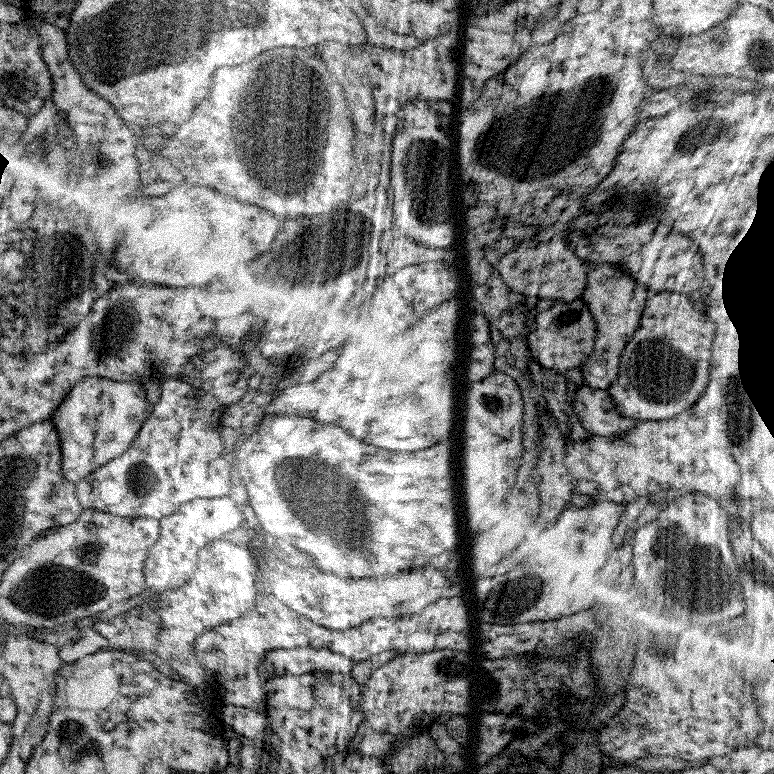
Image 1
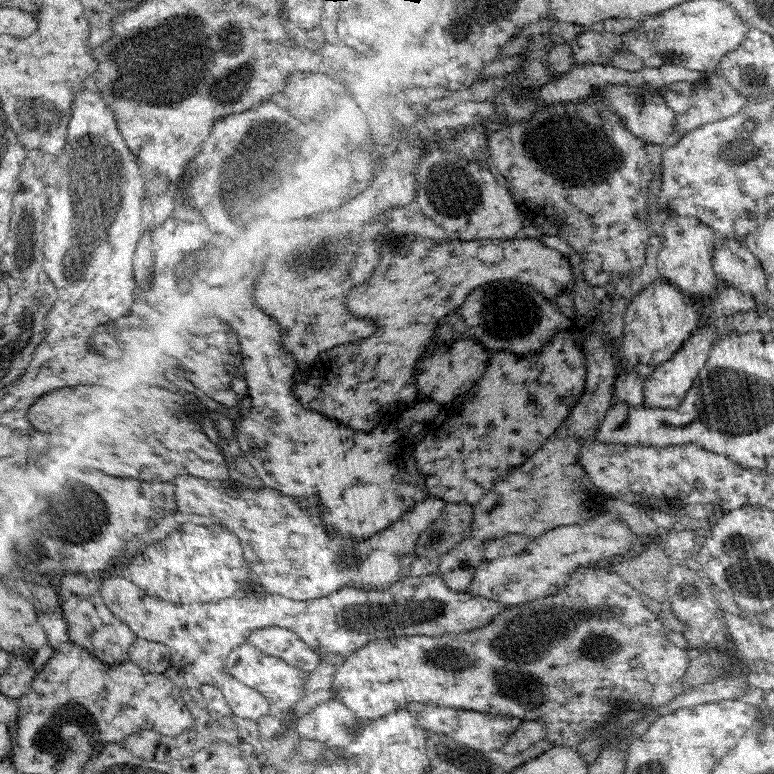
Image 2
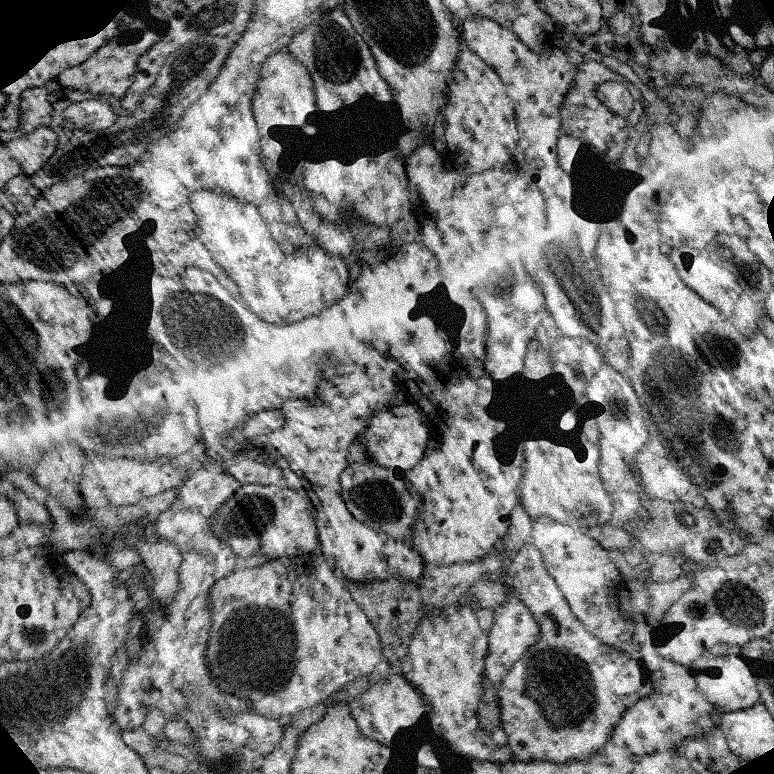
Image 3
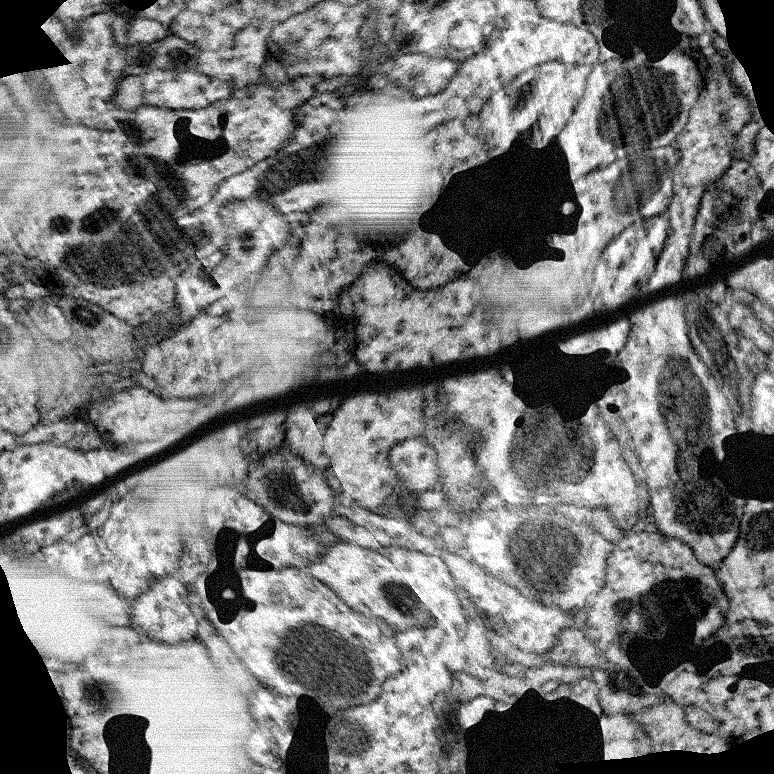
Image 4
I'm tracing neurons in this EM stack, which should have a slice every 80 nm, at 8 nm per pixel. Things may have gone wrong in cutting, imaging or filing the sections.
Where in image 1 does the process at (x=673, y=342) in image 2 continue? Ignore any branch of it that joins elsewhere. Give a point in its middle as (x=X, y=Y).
(x=565, y=337)

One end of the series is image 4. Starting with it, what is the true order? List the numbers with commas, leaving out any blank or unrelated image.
4, 3, 2, 1

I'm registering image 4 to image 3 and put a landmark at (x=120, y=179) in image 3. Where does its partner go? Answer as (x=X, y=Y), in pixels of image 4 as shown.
(x=687, y=372)

